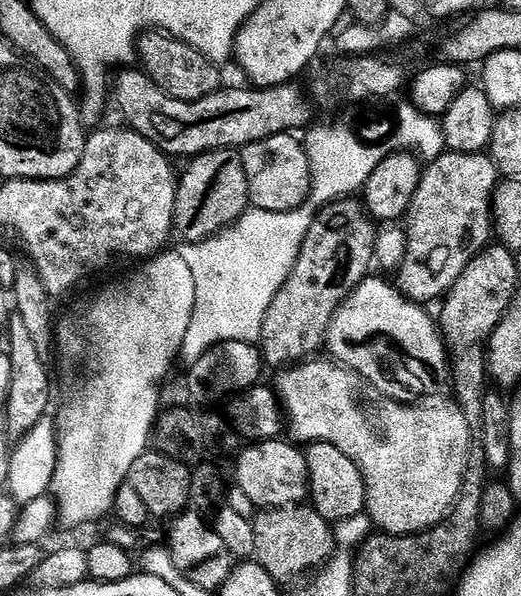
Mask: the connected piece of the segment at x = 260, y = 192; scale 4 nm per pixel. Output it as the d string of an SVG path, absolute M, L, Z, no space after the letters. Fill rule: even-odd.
M293 134L273 135L267 139L261 139L241 148L240 154L244 173L248 177L248 189L250 190L250 202L259 211L271 213L285 213L300 206L309 197L310 193L310 155L307 148L301 147L294 140Z

